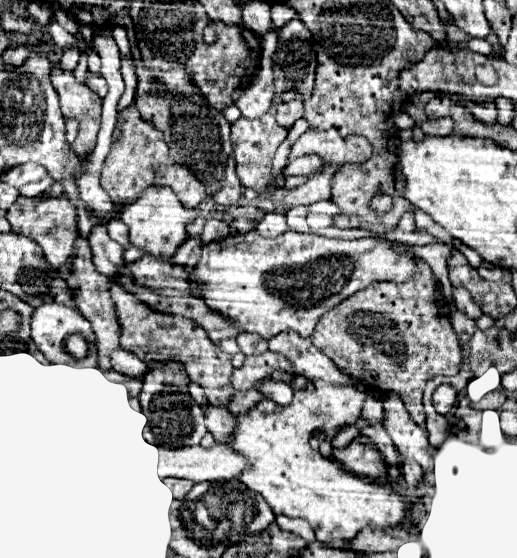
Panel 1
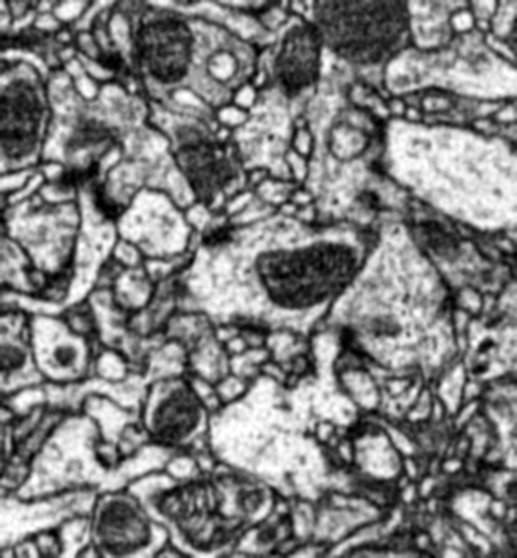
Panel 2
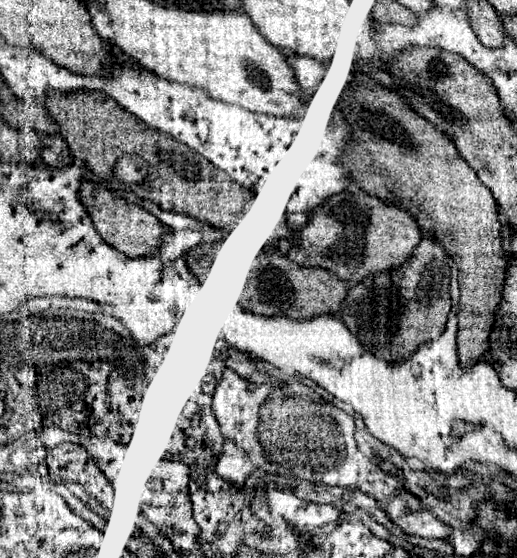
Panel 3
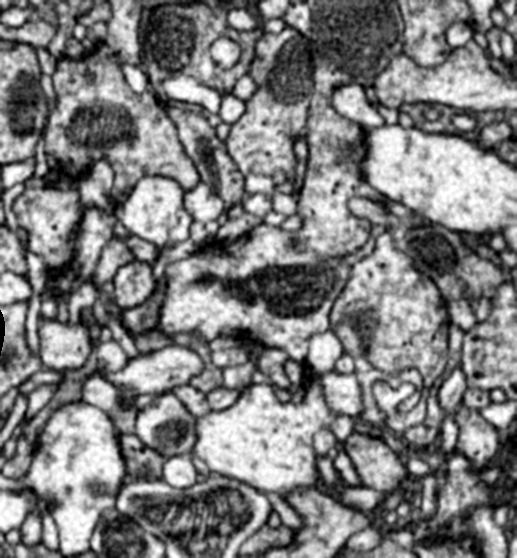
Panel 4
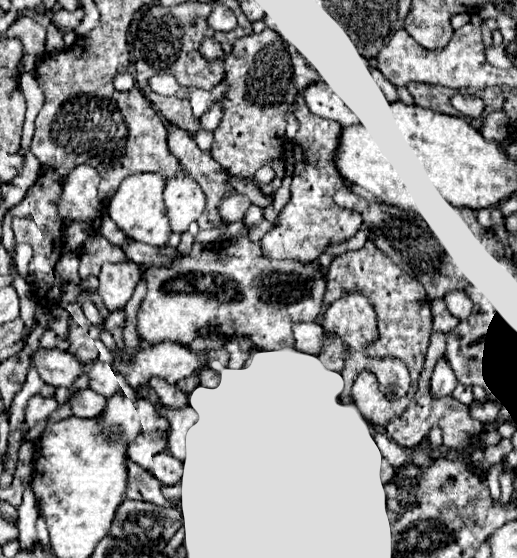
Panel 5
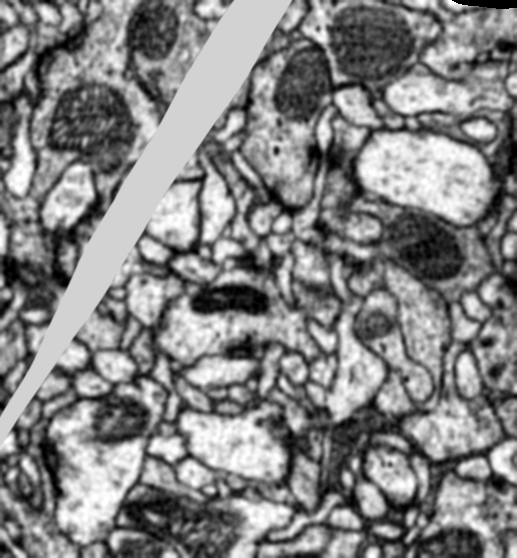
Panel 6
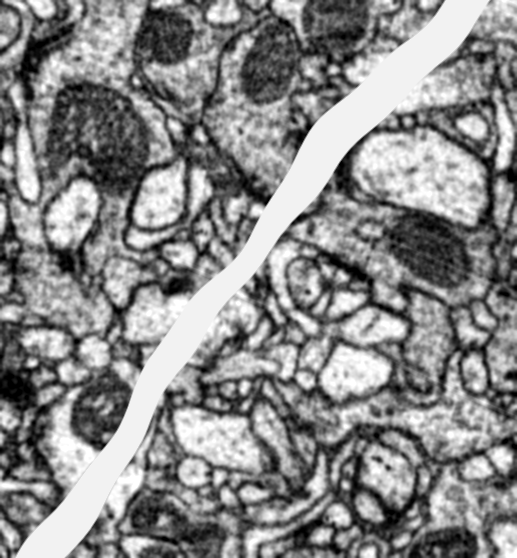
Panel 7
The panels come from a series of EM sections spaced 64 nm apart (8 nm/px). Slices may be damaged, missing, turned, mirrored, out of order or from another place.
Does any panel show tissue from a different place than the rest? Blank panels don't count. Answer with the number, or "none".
3

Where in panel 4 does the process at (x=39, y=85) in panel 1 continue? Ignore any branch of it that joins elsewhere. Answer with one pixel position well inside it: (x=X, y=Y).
(x=0, y=123)

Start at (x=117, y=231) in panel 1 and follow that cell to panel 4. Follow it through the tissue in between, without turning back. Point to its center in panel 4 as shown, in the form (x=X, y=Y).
(x=150, y=253)

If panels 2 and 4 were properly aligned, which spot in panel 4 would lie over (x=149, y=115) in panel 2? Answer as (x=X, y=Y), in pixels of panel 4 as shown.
(x=153, y=104)

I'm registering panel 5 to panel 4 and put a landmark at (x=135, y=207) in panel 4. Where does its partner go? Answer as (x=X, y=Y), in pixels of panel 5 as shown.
(x=120, y=206)

